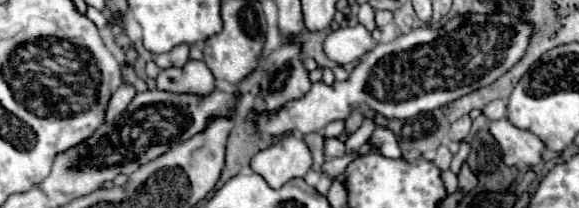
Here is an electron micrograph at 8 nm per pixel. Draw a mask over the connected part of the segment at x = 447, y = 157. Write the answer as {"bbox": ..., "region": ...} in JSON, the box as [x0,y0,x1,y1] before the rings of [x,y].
{"bbox":[434,145,452,171],"region":[[[440,145],[438,151],[436,151],[436,157],[434,157],[434,163],[442,169],[442,171],[448,171],[450,169],[450,161],[452,161],[452,153],[446,145]]]}

